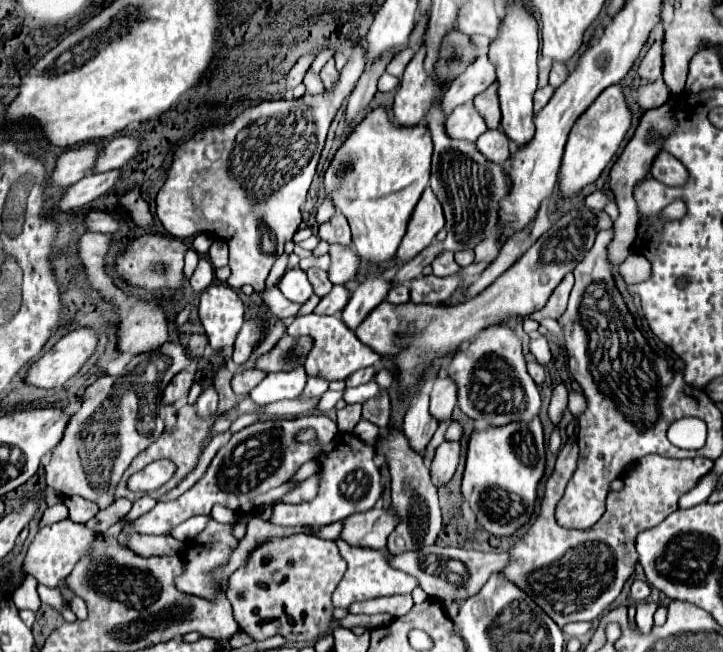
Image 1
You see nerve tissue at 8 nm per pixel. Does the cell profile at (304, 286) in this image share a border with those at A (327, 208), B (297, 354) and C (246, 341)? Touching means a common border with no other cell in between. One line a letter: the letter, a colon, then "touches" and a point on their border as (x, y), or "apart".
A: apart
B: apart
C: apart

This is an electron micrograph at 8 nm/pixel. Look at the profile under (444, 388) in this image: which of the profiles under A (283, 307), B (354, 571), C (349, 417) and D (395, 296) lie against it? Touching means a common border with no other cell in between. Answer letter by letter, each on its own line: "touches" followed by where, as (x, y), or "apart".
A: apart
B: apart
C: apart
D: apart

